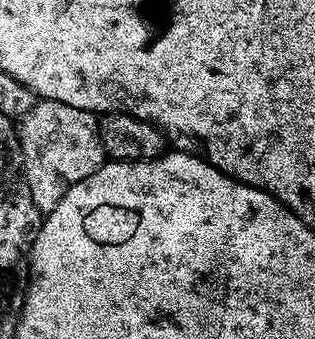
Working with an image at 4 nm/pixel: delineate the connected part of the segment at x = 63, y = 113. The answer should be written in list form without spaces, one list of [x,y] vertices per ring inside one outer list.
[[[38,100],[37,105],[21,118],[17,139],[21,143],[21,160],[31,199],[42,215],[55,211],[55,207],[59,207],[59,199],[63,199],[75,183],[87,179],[87,175],[107,160],[98,114],[88,113],[79,107],[67,107],[67,103]]]

